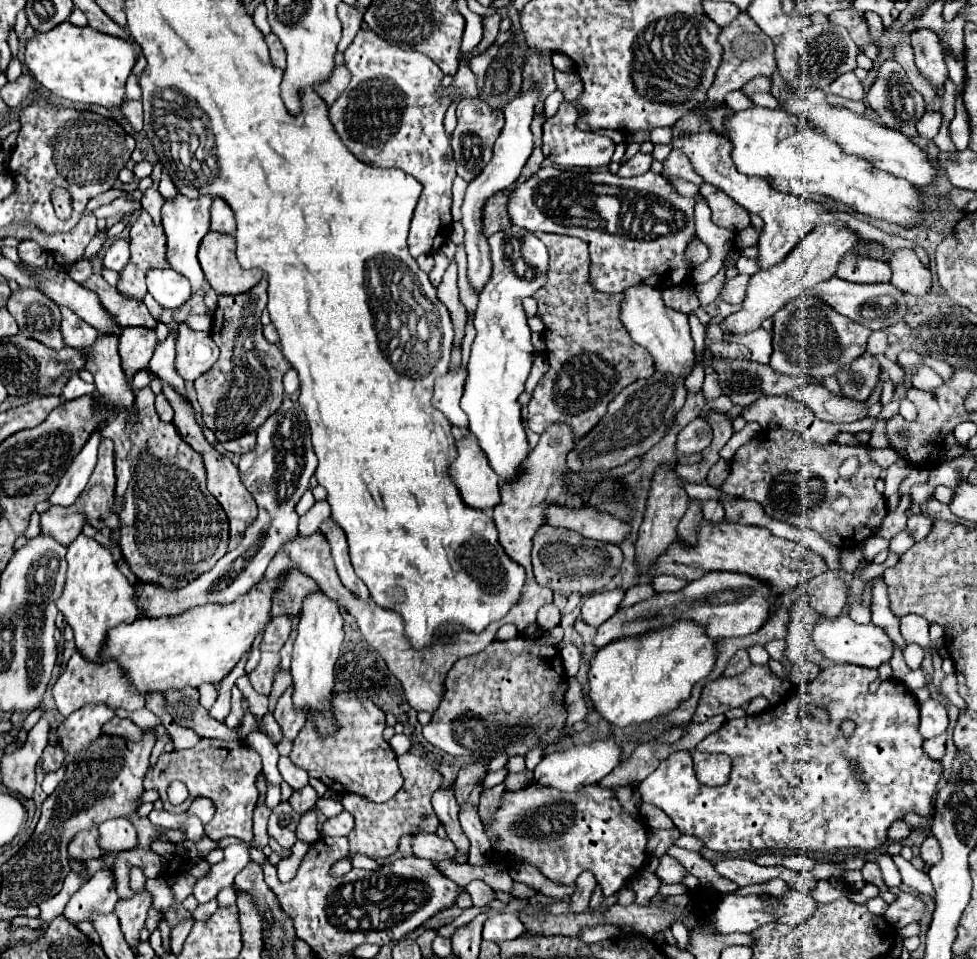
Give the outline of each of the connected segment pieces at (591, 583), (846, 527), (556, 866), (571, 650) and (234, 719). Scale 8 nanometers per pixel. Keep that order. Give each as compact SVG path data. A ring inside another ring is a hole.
M543 527L535 535L535 543L533 543L535 579L541 585L551 587L553 591L561 591L565 595L575 591L589 595L603 589L617 575L621 563L623 563L623 553L613 543L585 539L573 531L559 527Z
M769 429L769 431L757 433L749 443L745 443L737 449L735 457L731 459L731 473L721 489L727 495L733 495L737 499L757 501L765 509L765 513L777 521L805 527L805 529L813 529L831 545L845 547L845 539L849 539L853 545L855 537L863 539L863 533L865 533L865 539L875 535L883 517L887 515L887 503L885 503L883 495L877 493L877 489L875 489L875 481L879 479L879 473L881 473L881 469L869 459L867 447L849 447L849 445L839 445L839 443L817 447L817 445L805 443L799 435L795 435L791 431L783 431L783 429L771 431ZM849 457L859 459L859 471L851 479L843 479L843 477L839 477L839 467ZM839 497L849 501L849 507L845 511L835 511L833 503Z
M527 785L519 791L505 791L499 809L493 813L491 823L483 823L493 851L507 859L517 857L527 865L537 867L547 879L555 883L573 883L583 871L595 875L603 889L603 897L617 893L637 871L647 863L647 833L649 827L627 813L617 801L615 793L599 785L589 785L577 793L561 793L557 789L541 789L541 785Z
M565 645L559 651L559 655L561 655L561 661L565 665L565 675L567 677L575 677L577 671L579 671L579 663L581 663L581 655L579 655L577 647L575 645Z
M233 687L231 713L229 713L229 717L225 719L225 725L227 725L227 727L231 727L231 729L239 729L239 727L241 727L241 723L243 723L243 715L245 715L245 711L243 711L243 707L241 707L241 701L243 701L241 691L239 691L237 687Z

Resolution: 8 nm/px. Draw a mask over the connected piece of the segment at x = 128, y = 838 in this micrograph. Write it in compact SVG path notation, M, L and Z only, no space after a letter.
M111 819L101 823L99 837L101 841L97 845L101 845L101 857L139 847L137 831L129 819Z

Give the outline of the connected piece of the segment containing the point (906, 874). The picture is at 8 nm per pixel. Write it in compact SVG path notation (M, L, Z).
M901 855L893 857L893 861L895 861L897 869L901 871L903 883L905 883L909 889L913 889L913 891L917 891L917 893L921 893L921 895L933 897L933 885L931 885L929 875L927 875L925 871L917 871L917 869L915 869L909 861L905 861Z

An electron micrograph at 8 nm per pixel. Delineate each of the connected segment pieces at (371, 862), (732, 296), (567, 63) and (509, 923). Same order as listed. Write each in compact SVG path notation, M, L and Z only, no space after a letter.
M359 853L349 855L349 861L351 861L353 867L359 867L359 869L367 869L367 871L379 869L379 863L377 863L375 859L371 859L371 857L365 857L363 853L361 853L361 855L359 855Z
M737 275L737 277L733 277L733 279L727 279L721 297L723 297L725 301L729 301L729 303L743 303L747 283L749 283L749 277L747 277L747 275Z
M553 53L551 61L553 61L553 67L555 67L555 69L559 69L559 71L571 71L571 69L573 69L573 61L571 61L567 55Z
M497 913L497 915L489 915L489 919L483 925L483 941L503 943L509 939L521 937L523 931L525 931L525 927L517 915Z

